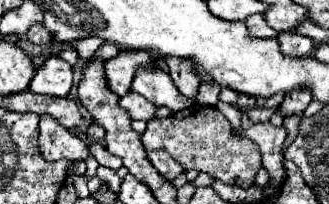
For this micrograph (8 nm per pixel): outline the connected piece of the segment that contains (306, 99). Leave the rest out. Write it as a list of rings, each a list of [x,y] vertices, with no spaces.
[[[295,90],[295,92],[291,92],[291,96],[285,96],[285,100],[277,108],[277,112],[281,112],[283,118],[287,118],[291,114],[303,112],[309,106],[309,102],[311,102],[311,94],[307,90]]]

